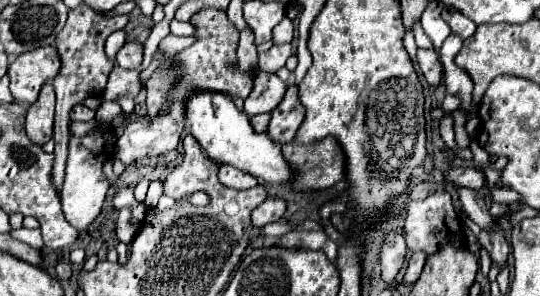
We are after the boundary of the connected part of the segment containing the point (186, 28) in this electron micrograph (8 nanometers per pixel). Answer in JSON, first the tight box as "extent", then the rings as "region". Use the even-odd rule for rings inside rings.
{"extent":[170,19,196,36],"region":[[[173,19],[170,23],[170,32],[176,36],[192,36],[196,28],[190,22],[180,22]]]}

